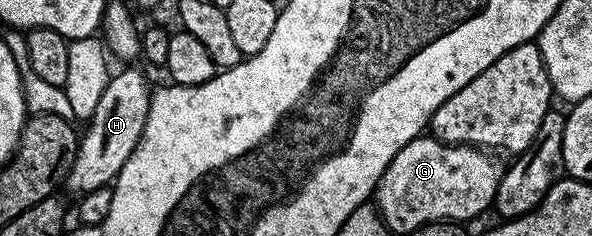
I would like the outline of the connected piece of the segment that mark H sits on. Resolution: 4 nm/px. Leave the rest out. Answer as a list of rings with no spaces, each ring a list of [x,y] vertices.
[[[136,66],[125,67],[128,68],[125,72],[120,72],[117,76],[115,73],[109,79],[106,90],[102,90],[102,98],[98,98],[98,106],[94,110],[94,114],[87,121],[86,127],[88,129],[82,132],[79,137],[74,166],[68,172],[66,181],[66,188],[76,192],[75,194],[109,187],[122,170],[122,166],[126,166],[130,154],[134,154],[134,146],[138,146],[138,142],[142,138],[142,130],[146,126],[146,114],[150,110],[150,102],[152,101],[152,92],[150,87],[148,88],[147,78],[138,69],[132,67]]]

